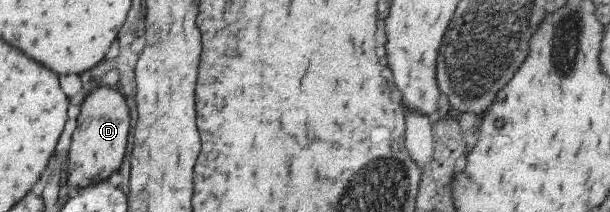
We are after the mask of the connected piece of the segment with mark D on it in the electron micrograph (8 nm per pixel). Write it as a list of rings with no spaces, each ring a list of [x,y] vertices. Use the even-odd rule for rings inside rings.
[[[100,85],[90,94],[82,105],[78,128],[73,134],[71,149],[65,160],[69,170],[69,186],[77,191],[89,185],[97,185],[101,183],[101,177],[109,179],[123,167],[129,135],[133,129],[131,115],[131,105],[119,89]]]

